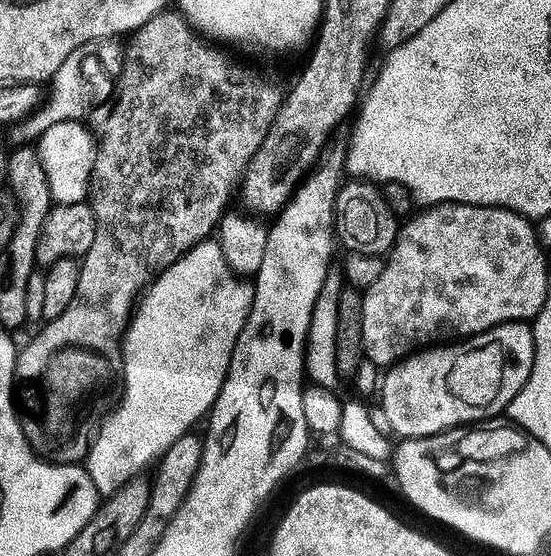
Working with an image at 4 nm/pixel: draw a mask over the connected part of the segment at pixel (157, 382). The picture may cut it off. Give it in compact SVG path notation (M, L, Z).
M208 239L196 249L186 253L178 263L173 267L169 267L160 277L156 277L150 282L149 288L144 292L141 300L138 302L137 308L131 318L130 325L127 326L127 332L123 334L121 340L121 393L123 389L123 398L119 401L115 413L108 412L102 418L101 424L98 426L97 432L94 434L89 450L86 452L85 468L87 474L90 475L93 483L97 487L100 498L110 499L115 494L121 492L130 481L136 480L140 476L142 469L149 465L154 466L160 457L166 455L169 447L173 447L173 443L177 443L177 439L188 436L192 432L191 429L199 420L202 422L204 418L210 414L211 408L217 403L217 399L221 395L221 391L225 387L225 379L231 370L231 360L233 359L233 351L237 347L237 339L241 335L241 331L245 327L245 323L249 319L249 311L255 302L255 286L250 280L241 279L241 277L230 269L229 263L226 262L225 254L219 245L218 240Z

